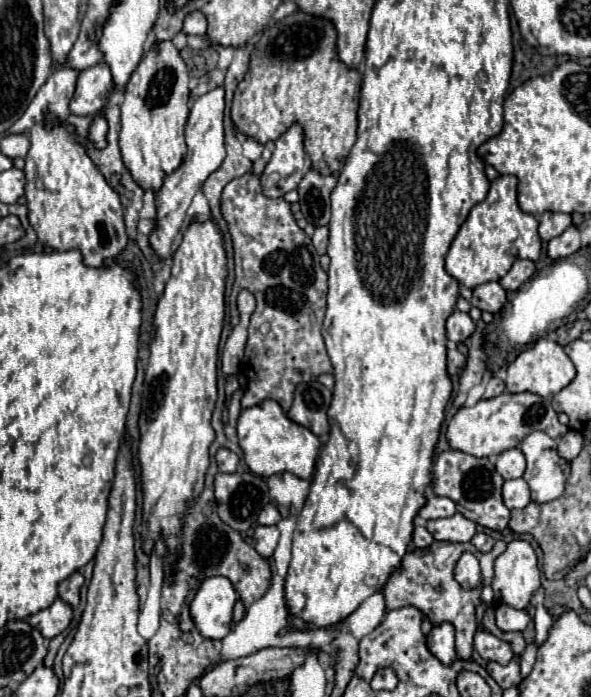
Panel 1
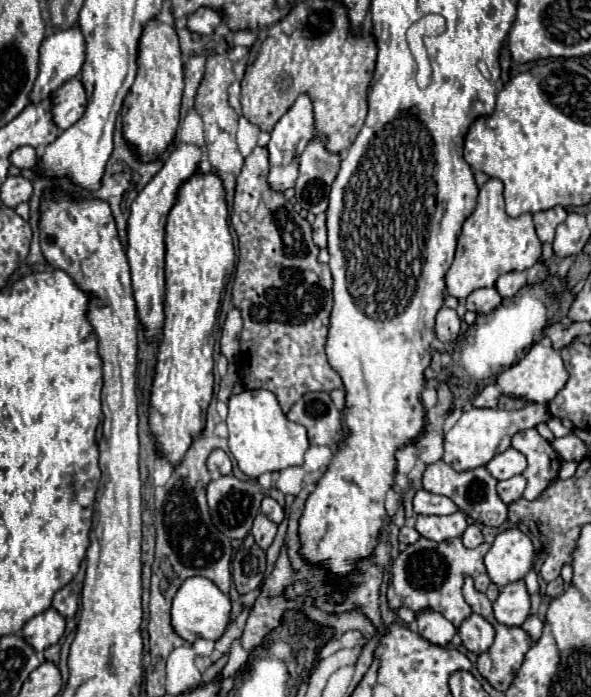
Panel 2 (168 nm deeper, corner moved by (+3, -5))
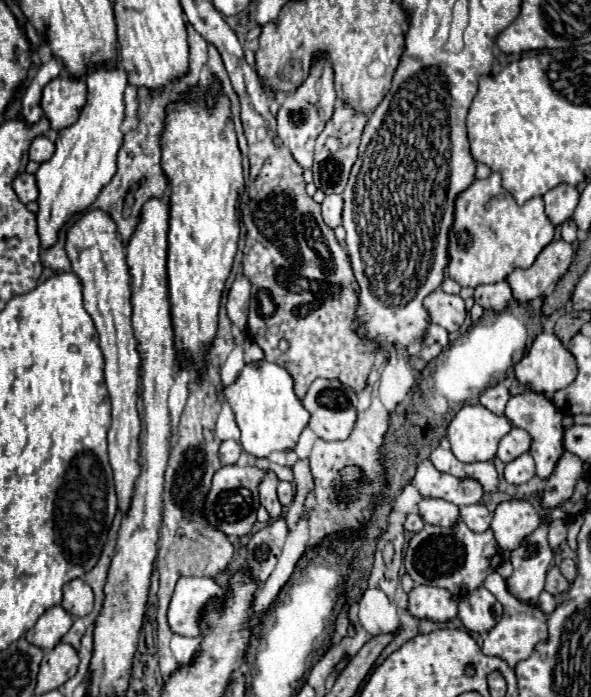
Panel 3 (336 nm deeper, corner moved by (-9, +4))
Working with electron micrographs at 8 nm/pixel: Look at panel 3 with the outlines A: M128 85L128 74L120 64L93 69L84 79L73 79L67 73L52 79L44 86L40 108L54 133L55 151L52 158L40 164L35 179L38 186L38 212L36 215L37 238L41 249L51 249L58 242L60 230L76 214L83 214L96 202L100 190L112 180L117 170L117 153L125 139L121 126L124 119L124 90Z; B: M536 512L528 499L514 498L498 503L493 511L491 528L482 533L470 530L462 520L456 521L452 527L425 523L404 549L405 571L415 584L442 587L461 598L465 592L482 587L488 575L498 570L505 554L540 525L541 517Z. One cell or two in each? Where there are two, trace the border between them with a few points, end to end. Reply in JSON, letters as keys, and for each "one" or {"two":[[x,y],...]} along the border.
{"A":{"two":[[84,79],[84,104],[79,109],[79,113],[72,124],[54,133]]},"B":{"two":[[491,528],[490,530],[504,554]]}}

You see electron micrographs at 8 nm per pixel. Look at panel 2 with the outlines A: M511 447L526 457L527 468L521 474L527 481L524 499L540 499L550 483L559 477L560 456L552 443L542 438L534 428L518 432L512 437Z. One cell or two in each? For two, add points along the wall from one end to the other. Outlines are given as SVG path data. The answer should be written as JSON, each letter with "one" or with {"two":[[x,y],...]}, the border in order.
{"A":"one"}

